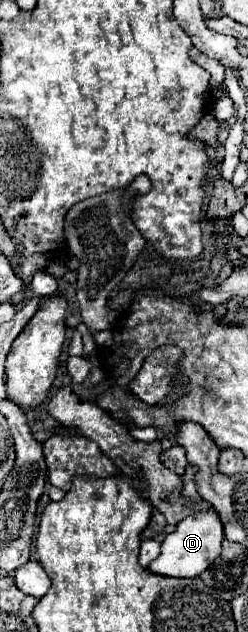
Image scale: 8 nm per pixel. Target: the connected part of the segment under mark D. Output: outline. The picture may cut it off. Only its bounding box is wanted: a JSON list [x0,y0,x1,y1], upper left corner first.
[149,507,223,577]

